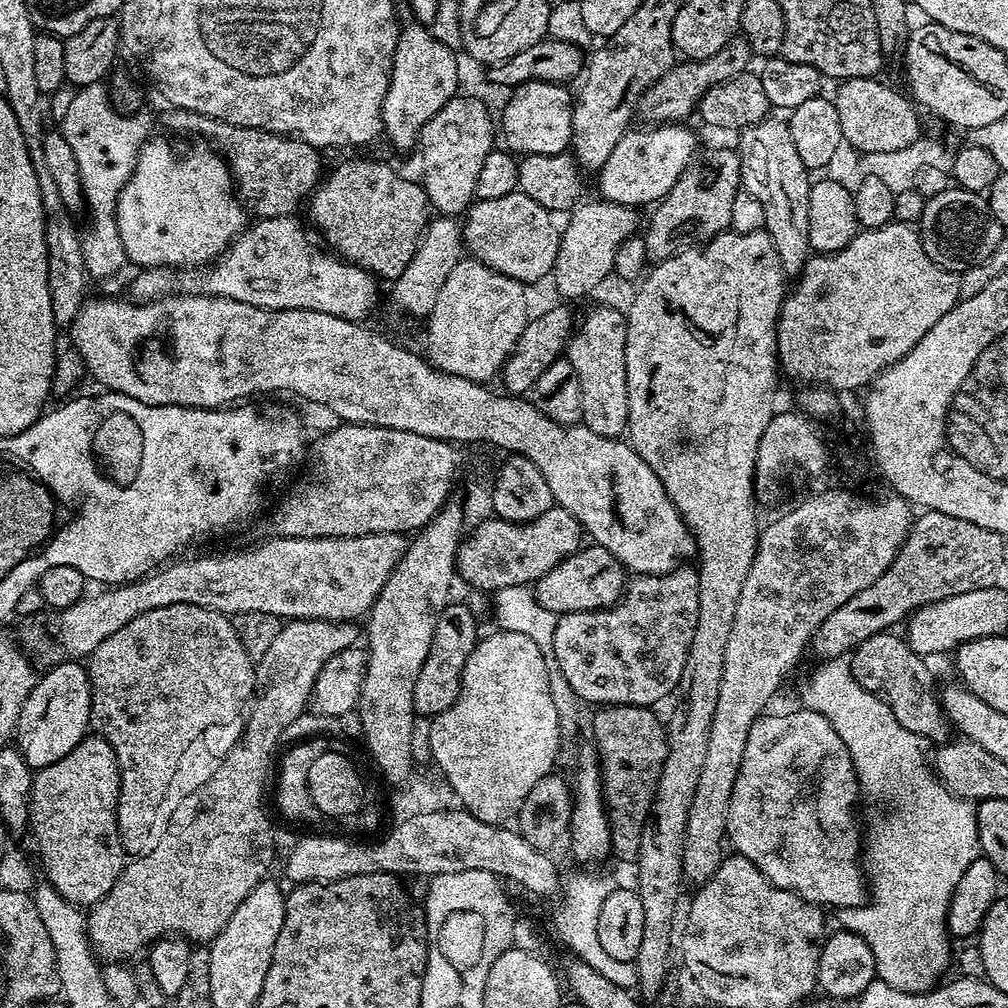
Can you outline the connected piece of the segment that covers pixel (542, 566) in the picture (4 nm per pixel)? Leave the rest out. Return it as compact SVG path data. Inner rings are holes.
M553 506L546 510L546 514L525 524L491 519L482 521L473 532L471 529L456 549L459 579L464 579L470 587L481 588L488 594L495 594L506 586L535 585L537 580L554 570L554 566L579 552L582 547L580 523L565 508L559 506Z

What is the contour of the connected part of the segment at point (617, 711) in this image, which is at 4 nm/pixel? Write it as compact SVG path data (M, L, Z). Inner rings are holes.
M610 704L595 709L592 716L592 740L596 755L600 757L600 784L604 787L604 806L608 813L611 855L622 863L631 865L638 858L640 839L648 814L652 811L652 799L656 797L658 778L668 757L668 733L663 719L655 716L651 707L642 704Z

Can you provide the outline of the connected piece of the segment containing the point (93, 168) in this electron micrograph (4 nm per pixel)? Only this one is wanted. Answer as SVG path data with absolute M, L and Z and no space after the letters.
M107 83L91 84L73 95L66 114L58 122L58 130L66 138L70 151L78 161L82 174L82 190L87 208L88 229L83 229L84 265L87 275L104 280L126 264L122 238L118 234L116 207L118 198L136 165L144 141L149 139L152 116L141 110L124 111L114 103Z

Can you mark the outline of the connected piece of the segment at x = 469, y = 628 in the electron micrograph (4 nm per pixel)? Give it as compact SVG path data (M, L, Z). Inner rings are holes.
M449 602L438 614L438 626L434 626L434 638L430 642L430 654L426 654L426 662L422 662L422 670L418 670L418 682L414 682L414 710L417 716L437 716L454 702L460 693L462 670L466 666L466 658L474 650L478 633L476 633L476 616L464 604Z

